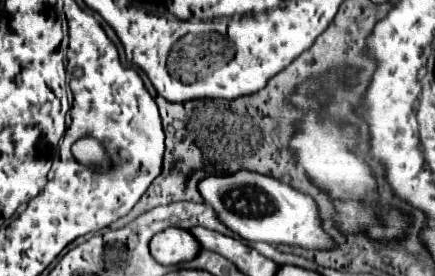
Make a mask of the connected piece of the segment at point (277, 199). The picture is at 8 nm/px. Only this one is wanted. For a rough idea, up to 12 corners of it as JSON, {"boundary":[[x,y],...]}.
{"boundary":[[242,169],[198,183],[244,241],[334,247],[314,199]]}

